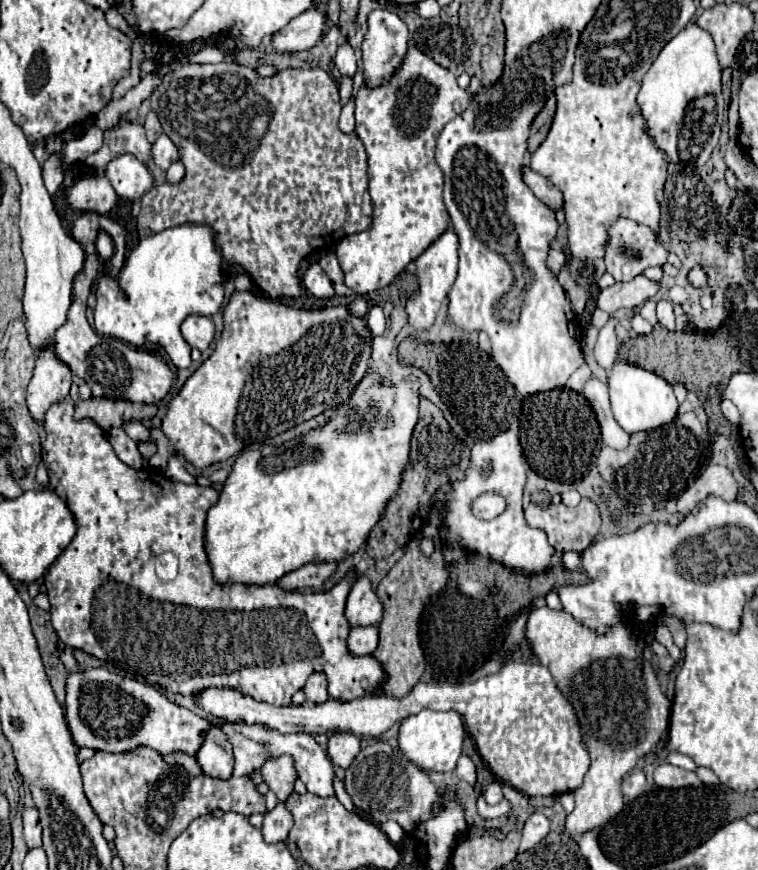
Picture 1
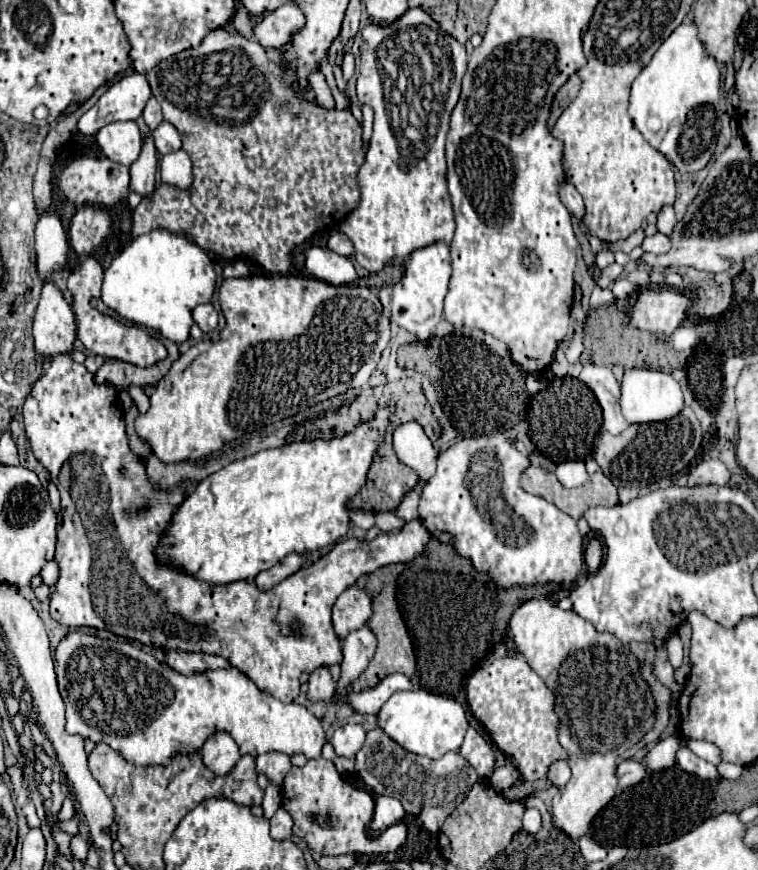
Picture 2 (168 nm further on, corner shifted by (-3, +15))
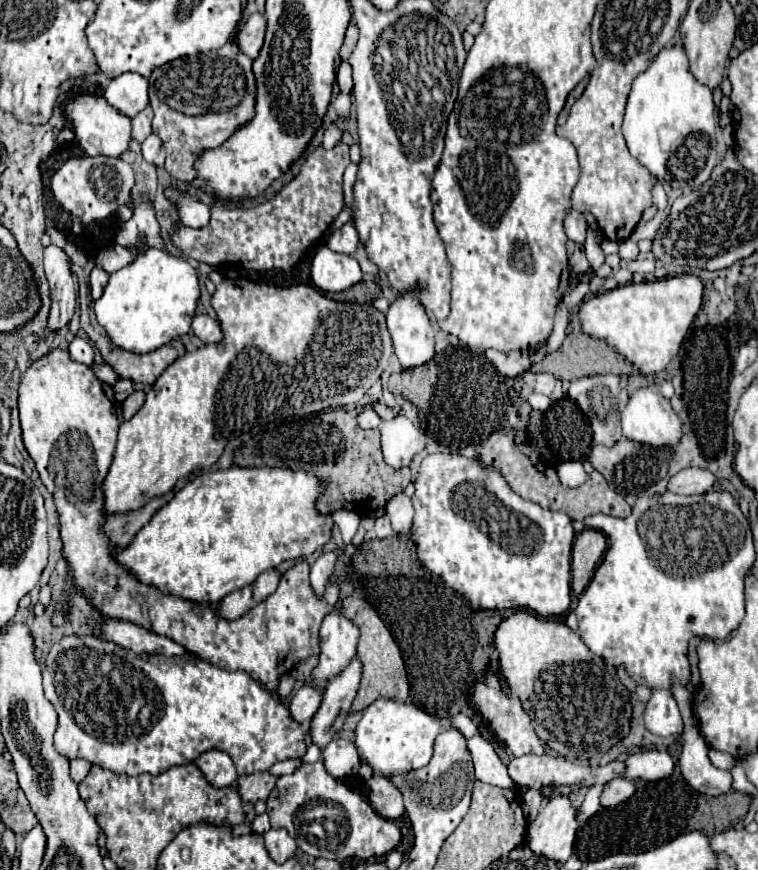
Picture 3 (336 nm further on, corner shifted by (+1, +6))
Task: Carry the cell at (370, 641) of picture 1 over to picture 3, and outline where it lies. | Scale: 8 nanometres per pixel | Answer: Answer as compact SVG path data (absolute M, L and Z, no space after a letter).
M353 660L351 666L347 666L347 670L339 674L339 678L333 678L329 682L327 690L323 692L323 702L315 712L315 716L311 718L309 726L309 736L315 746L325 748L341 730L349 714L351 702L357 694L359 680L361 680L361 666L357 660Z

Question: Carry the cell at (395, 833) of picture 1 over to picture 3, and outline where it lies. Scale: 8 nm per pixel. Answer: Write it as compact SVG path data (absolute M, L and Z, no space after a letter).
M373 776L369 784L369 802L387 820L395 820L403 814L403 794L387 776Z

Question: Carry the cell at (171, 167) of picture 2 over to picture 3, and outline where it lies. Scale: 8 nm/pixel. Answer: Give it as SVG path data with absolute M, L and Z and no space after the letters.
M175 188L165 190L167 198L173 202L173 206L177 208L181 220L185 226L189 228L203 228L209 222L209 210L205 204L201 204L199 200L195 200L191 194L183 194Z

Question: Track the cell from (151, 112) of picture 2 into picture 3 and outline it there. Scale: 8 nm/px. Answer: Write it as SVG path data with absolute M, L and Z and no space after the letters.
M147 106L133 118L133 132L131 138L137 142L143 142L151 134L151 120L153 120L153 110Z

